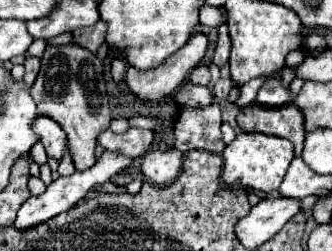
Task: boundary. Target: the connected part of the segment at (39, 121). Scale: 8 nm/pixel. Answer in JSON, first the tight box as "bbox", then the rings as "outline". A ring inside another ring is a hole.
{"bbox":[33,115,67,159],"outline":[[[37,115],[37,119],[33,119],[33,131],[39,135],[39,139],[41,139],[47,155],[51,155],[55,159],[63,157],[67,135],[65,135],[65,131],[61,129],[59,123],[55,123],[49,117]]]}

